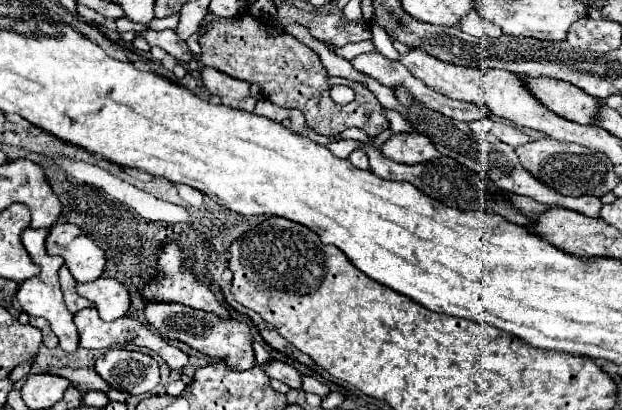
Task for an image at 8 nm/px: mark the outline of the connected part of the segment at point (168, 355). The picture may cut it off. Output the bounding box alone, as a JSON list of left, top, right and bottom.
[75,308,189,370]

